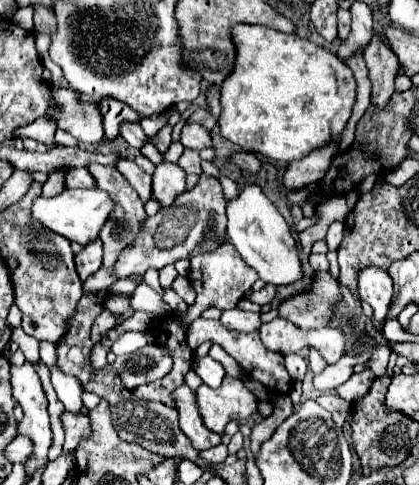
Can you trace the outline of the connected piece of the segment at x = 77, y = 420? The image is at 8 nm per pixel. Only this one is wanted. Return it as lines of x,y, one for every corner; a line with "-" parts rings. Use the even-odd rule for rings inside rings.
66,412
62,416
62,420
64,420
64,428
66,428
66,449
62,449
62,452
74,455
78,442
82,442
82,438
90,436
90,416
86,412
82,412
78,416

